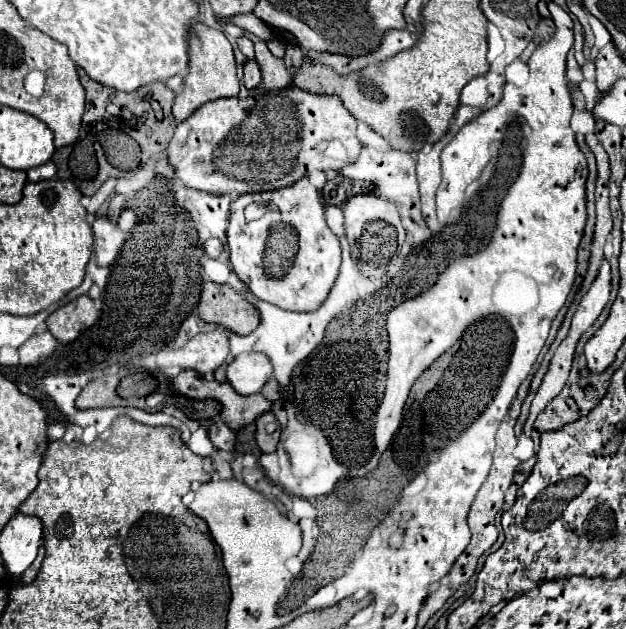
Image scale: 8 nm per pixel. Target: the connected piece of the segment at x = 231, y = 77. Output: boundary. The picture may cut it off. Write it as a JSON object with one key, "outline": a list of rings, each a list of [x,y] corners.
{"outline":[[[195,24],[195,30],[191,34],[191,44],[189,44],[189,74],[185,76],[183,92],[175,98],[175,104],[173,104],[175,120],[177,122],[187,120],[199,106],[211,100],[239,96],[239,86],[241,84],[237,78],[233,48],[225,38],[225,34],[205,24]]]}

